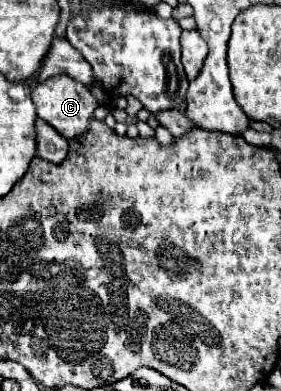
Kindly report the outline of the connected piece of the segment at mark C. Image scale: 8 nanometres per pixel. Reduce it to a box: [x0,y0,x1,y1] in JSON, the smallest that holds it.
[32,75,98,141]

